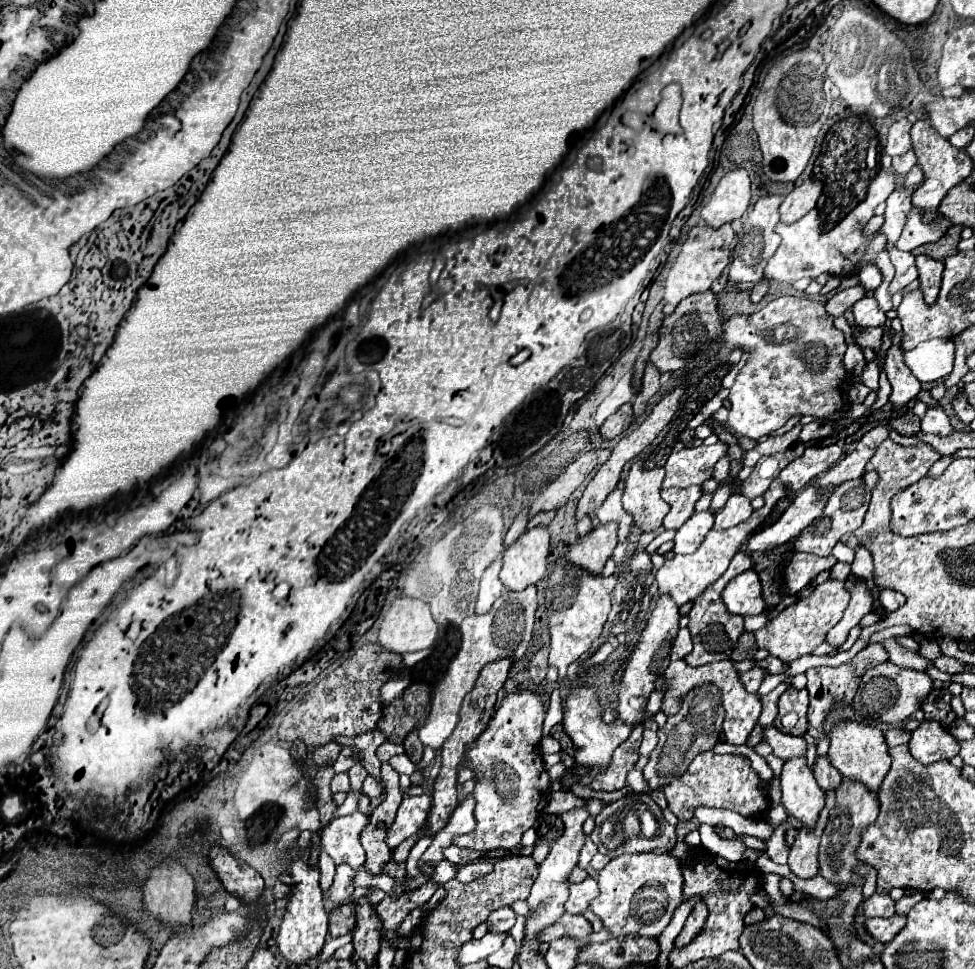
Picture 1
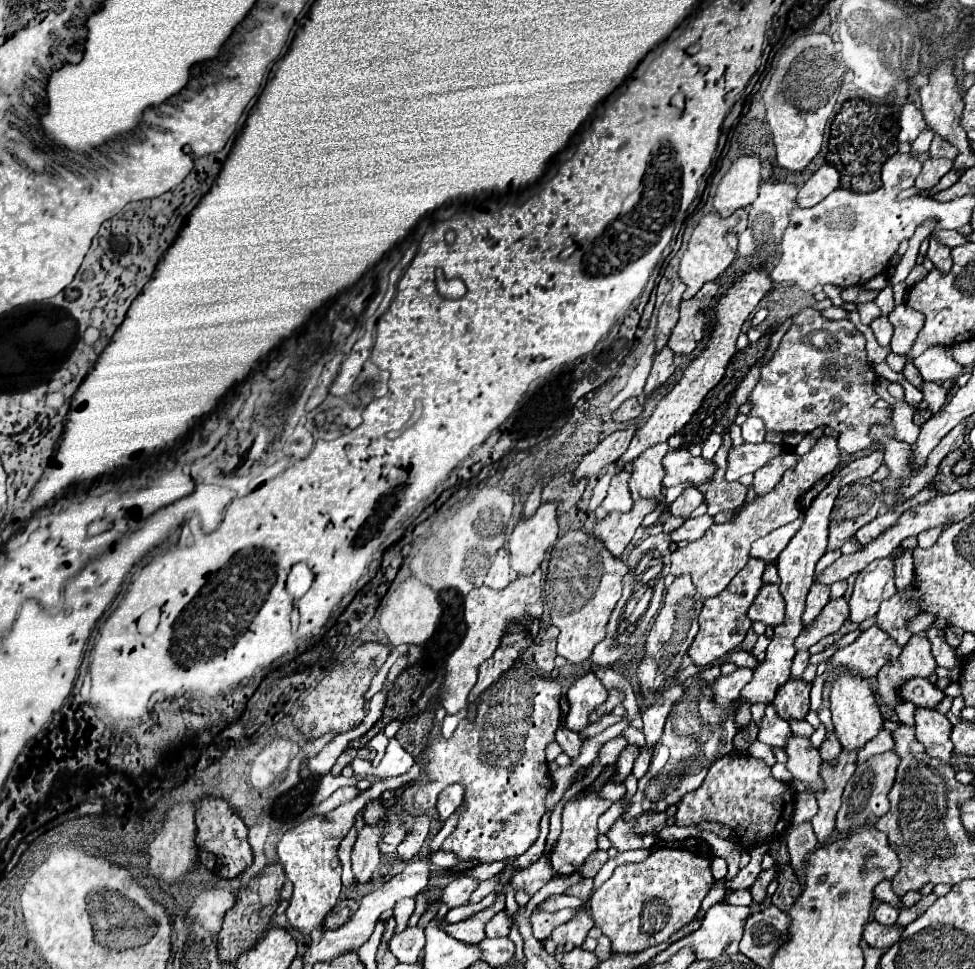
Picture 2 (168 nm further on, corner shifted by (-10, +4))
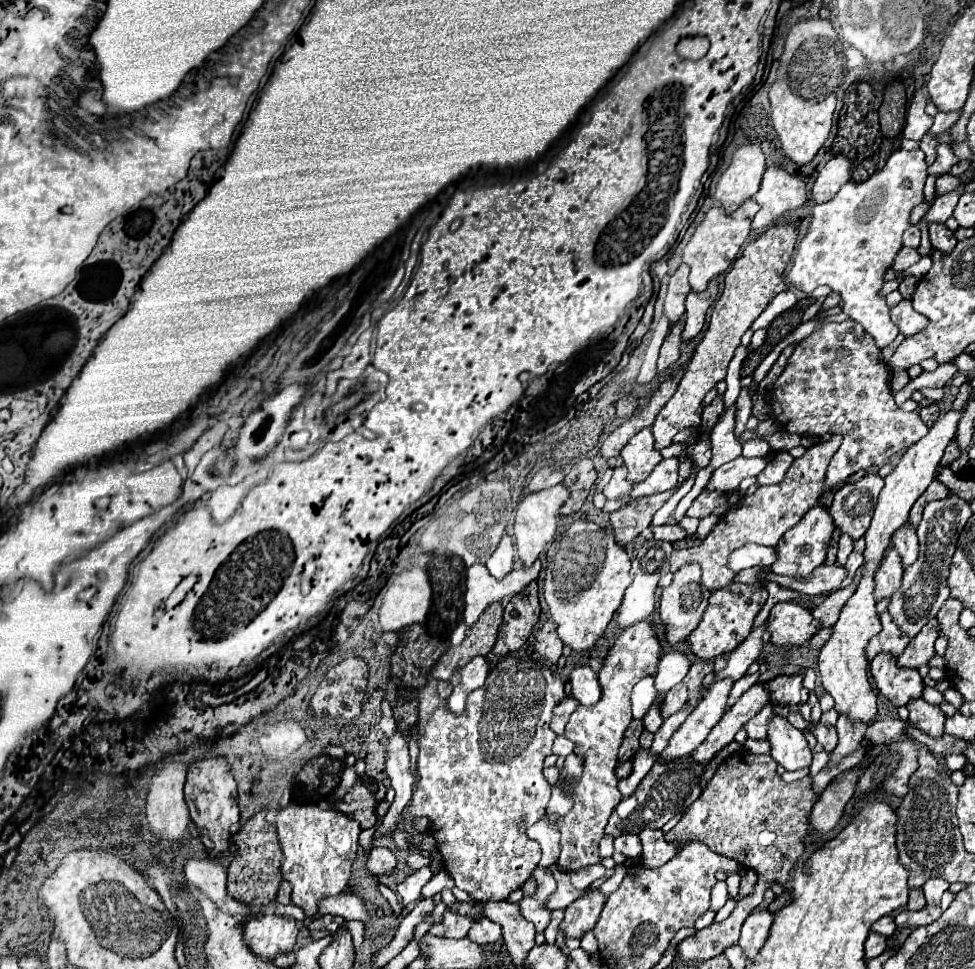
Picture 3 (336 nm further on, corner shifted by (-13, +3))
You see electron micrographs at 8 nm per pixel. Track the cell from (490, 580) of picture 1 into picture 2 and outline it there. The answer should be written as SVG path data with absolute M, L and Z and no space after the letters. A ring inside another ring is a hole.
M501 548L497 552L493 566L489 568L489 574L485 578L485 586L499 590L499 588L509 586L509 582L513 582L513 580L515 580L515 572L509 566L509 552L505 548Z

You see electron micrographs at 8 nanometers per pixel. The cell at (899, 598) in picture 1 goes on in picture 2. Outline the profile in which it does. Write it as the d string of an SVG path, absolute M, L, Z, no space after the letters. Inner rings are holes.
M897 552L895 556L895 586L897 592L907 592L913 586L911 552Z

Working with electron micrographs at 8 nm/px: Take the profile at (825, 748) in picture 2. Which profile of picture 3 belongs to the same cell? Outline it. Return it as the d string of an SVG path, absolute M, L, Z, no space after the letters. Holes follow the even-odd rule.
M810 721L810 725L812 725L812 735L818 739L818 743L824 745L824 749L826 749L828 753L832 753L834 747L838 745L836 729L830 727L830 725L824 725L824 723L820 723L820 721L818 721L818 723Z

